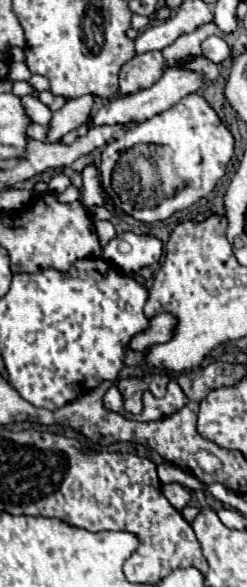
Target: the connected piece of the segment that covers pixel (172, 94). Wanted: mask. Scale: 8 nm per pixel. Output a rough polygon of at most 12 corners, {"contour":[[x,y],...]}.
{"contour":[[167,68],[159,82],[109,100],[93,126],[133,124],[203,88],[201,72]]}

